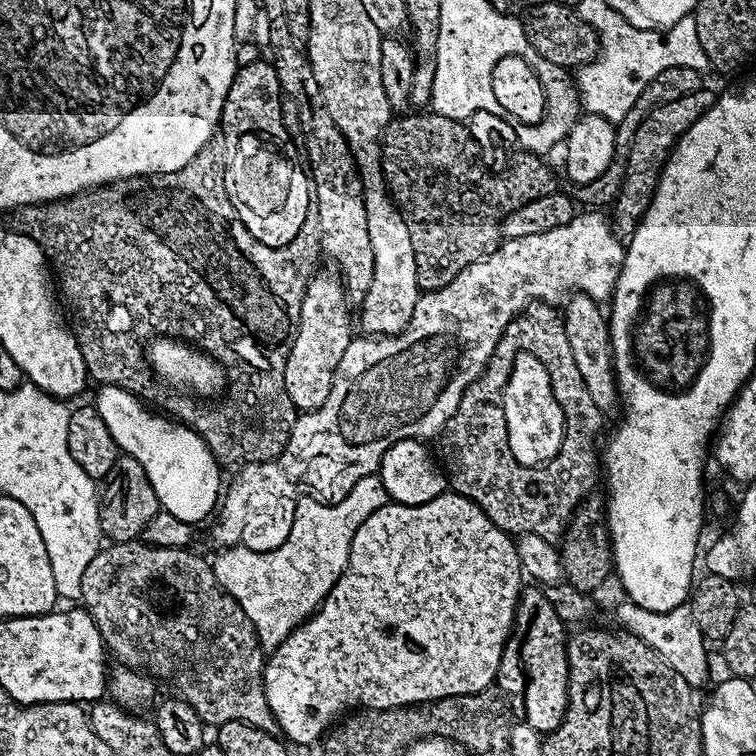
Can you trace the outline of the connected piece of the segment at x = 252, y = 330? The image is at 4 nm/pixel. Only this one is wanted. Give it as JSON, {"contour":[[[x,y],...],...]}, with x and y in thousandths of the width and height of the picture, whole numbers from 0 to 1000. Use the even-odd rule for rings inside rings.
{"contour":[[[276,188],[272,193],[267,193],[267,198],[262,198],[262,204],[257,209],[251,209],[251,214],[246,214],[246,220],[241,220],[241,225],[213,228],[210,233],[177,233],[167,238],[153,238],[149,243],[107,254],[103,259],[91,259],[87,265],[70,265],[62,270],[36,270],[28,275],[16,276],[8,296],[17,307],[37,312],[58,333],[67,358],[71,361],[78,390],[87,403],[87,413],[93,419],[93,433],[101,440],[101,451],[108,463],[114,489],[123,504],[128,503],[128,509],[153,508],[157,513],[169,515],[171,519],[189,520],[189,513],[200,511],[204,497],[193,475],[193,456],[208,447],[226,447],[247,452],[263,460],[266,466],[274,466],[282,476],[296,483],[296,495],[300,503],[299,522],[295,525],[296,534],[266,532],[263,528],[250,526],[243,521],[233,521],[238,524],[225,525],[218,532],[216,544],[237,560],[255,566],[274,585],[275,594],[286,603],[292,620],[316,622],[328,614],[345,614],[365,608],[373,601],[376,591],[381,589],[386,566],[392,561],[394,541],[389,538],[384,529],[384,521],[378,519],[378,500],[376,499],[378,479],[384,474],[384,463],[389,458],[389,447],[394,442],[402,390],[407,382],[407,374],[411,373],[419,358],[421,351],[418,348],[426,344],[426,335],[423,331],[423,295],[417,283],[410,283],[405,288],[405,294],[399,294],[399,304],[394,304],[389,316],[372,328],[352,325],[341,315],[329,310],[321,292],[313,290],[310,272],[299,257],[296,217],[294,216],[296,210],[295,189]]]}

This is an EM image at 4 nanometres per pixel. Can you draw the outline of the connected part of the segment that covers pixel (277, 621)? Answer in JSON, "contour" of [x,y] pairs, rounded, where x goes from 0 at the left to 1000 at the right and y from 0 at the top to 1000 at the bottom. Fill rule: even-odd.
{"contour":[[[501,628],[485,630],[475,635],[454,661],[430,664],[403,659],[392,663],[386,700],[373,722],[356,730],[337,730],[316,722],[298,725],[287,741],[279,742],[291,774],[320,807],[325,807],[325,817],[336,823],[336,833],[351,864],[360,864],[429,798],[460,746],[474,696],[515,661]]]}

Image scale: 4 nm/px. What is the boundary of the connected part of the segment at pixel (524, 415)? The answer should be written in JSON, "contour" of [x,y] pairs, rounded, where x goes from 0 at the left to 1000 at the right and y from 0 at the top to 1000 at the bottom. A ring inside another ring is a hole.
{"contour":[[[683,472],[675,500],[665,513],[665,546],[669,550],[675,598],[688,615],[713,619],[739,604],[749,585],[750,561],[738,536],[726,491],[714,475]]]}

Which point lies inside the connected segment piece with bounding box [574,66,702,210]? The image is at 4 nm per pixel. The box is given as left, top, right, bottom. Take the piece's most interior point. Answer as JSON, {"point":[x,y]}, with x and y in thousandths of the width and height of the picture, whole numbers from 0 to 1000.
{"point":[899,106]}

